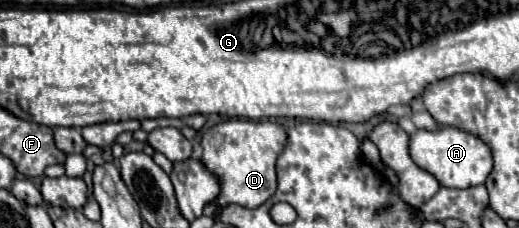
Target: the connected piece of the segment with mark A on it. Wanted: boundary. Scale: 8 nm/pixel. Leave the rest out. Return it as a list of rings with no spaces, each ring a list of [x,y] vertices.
[[[441,126],[435,132],[417,130],[415,134],[411,134],[411,160],[415,160],[419,168],[431,172],[445,188],[479,186],[487,180],[493,164],[491,150],[483,140],[451,126]]]

